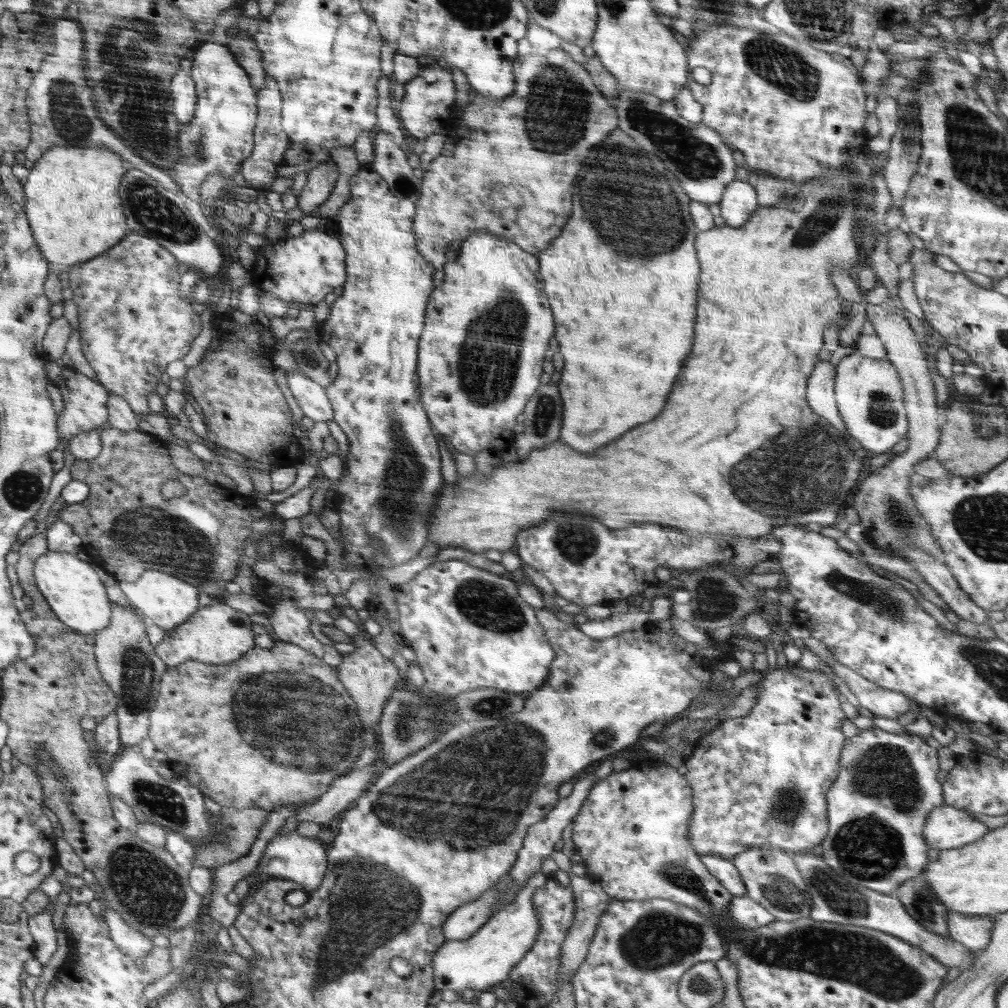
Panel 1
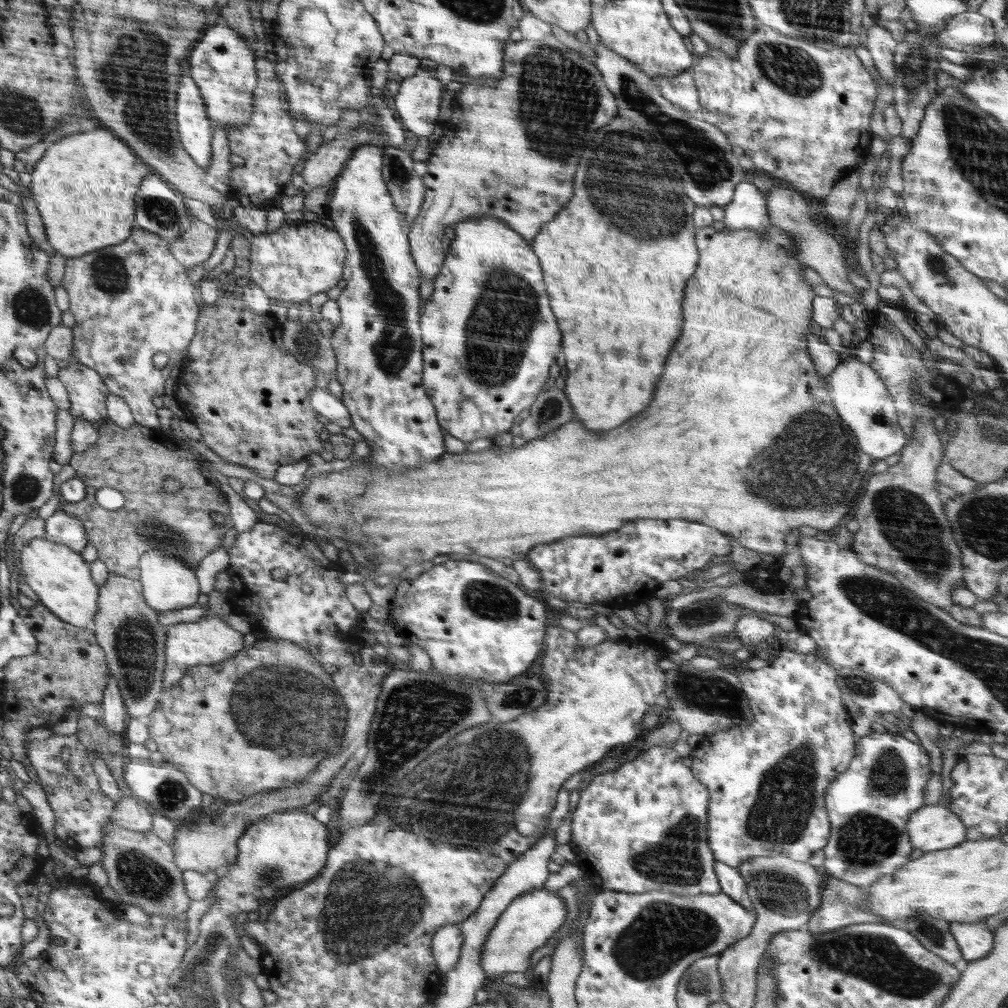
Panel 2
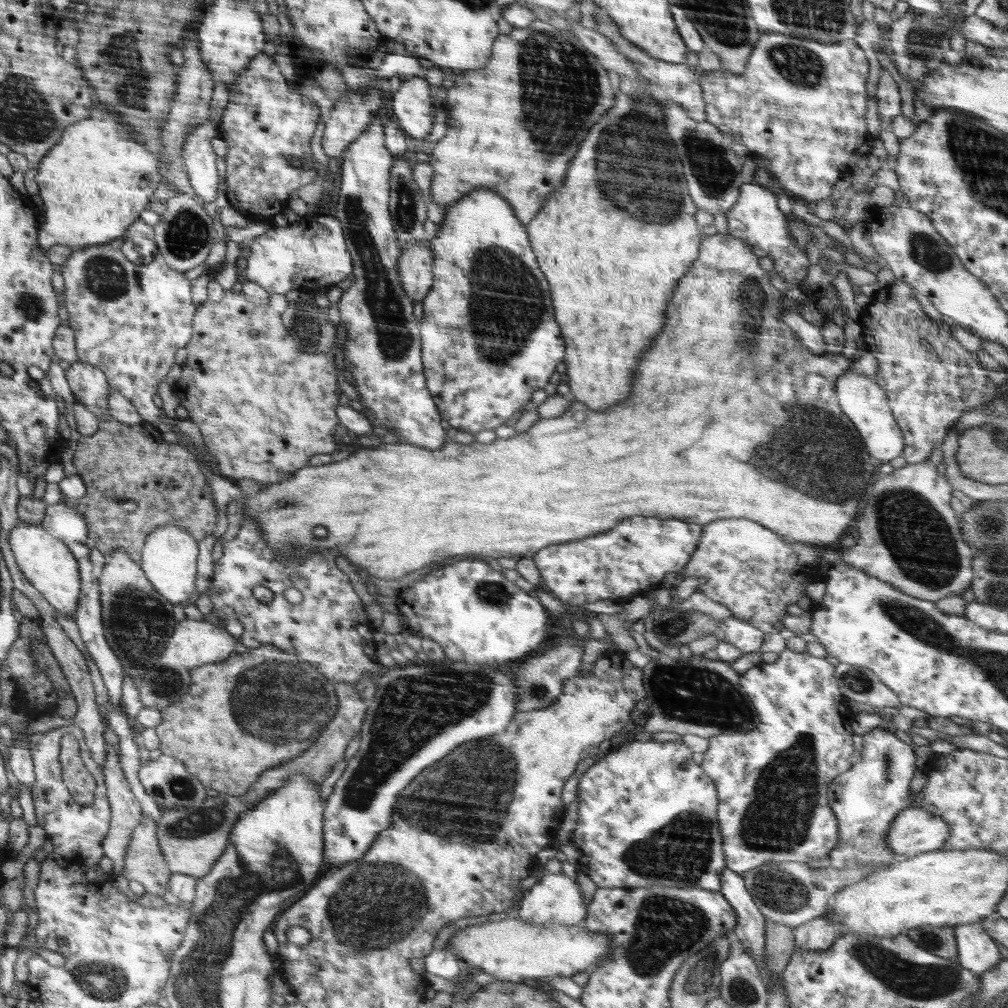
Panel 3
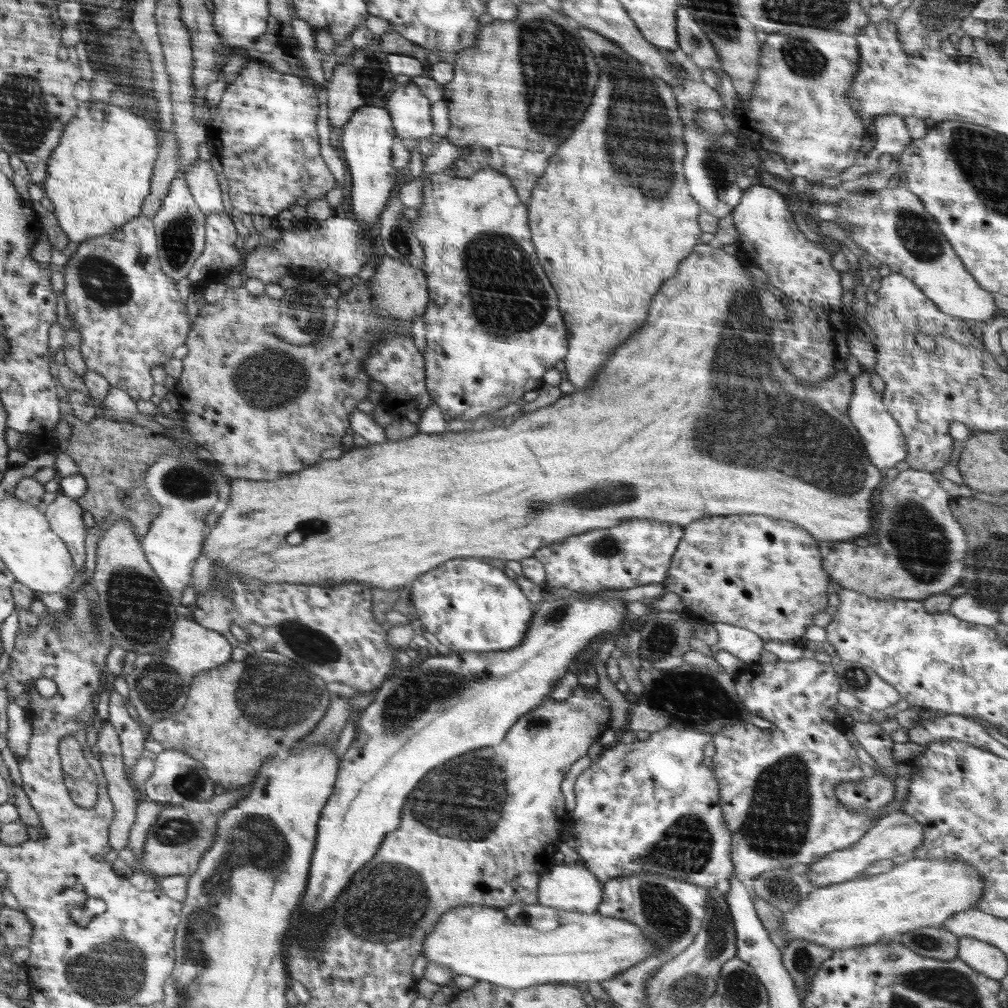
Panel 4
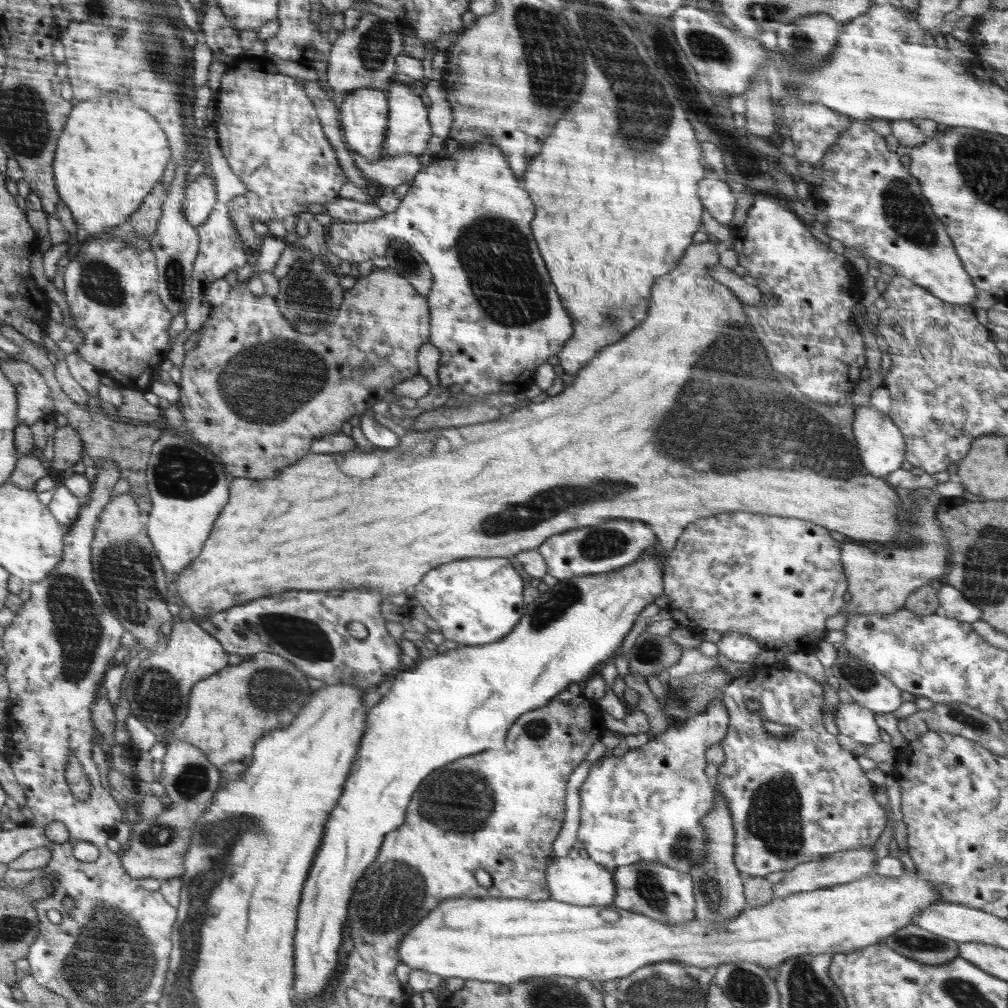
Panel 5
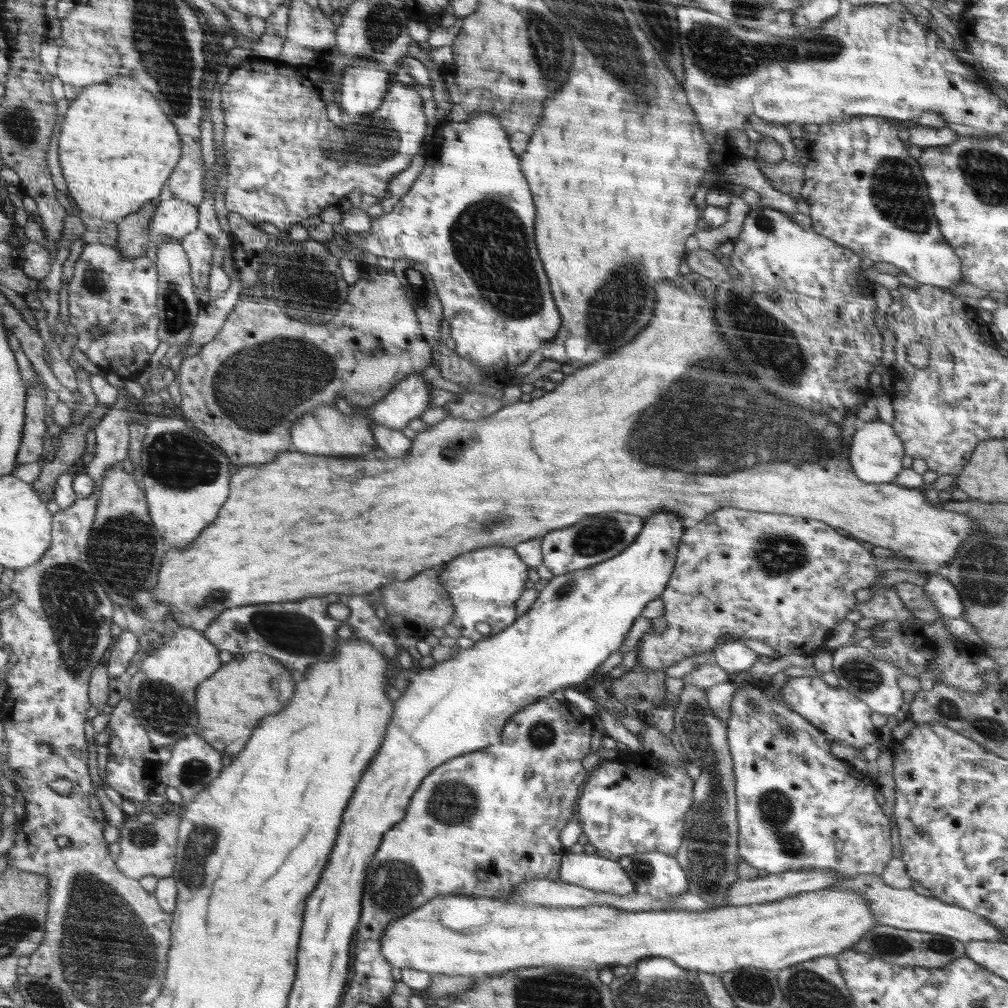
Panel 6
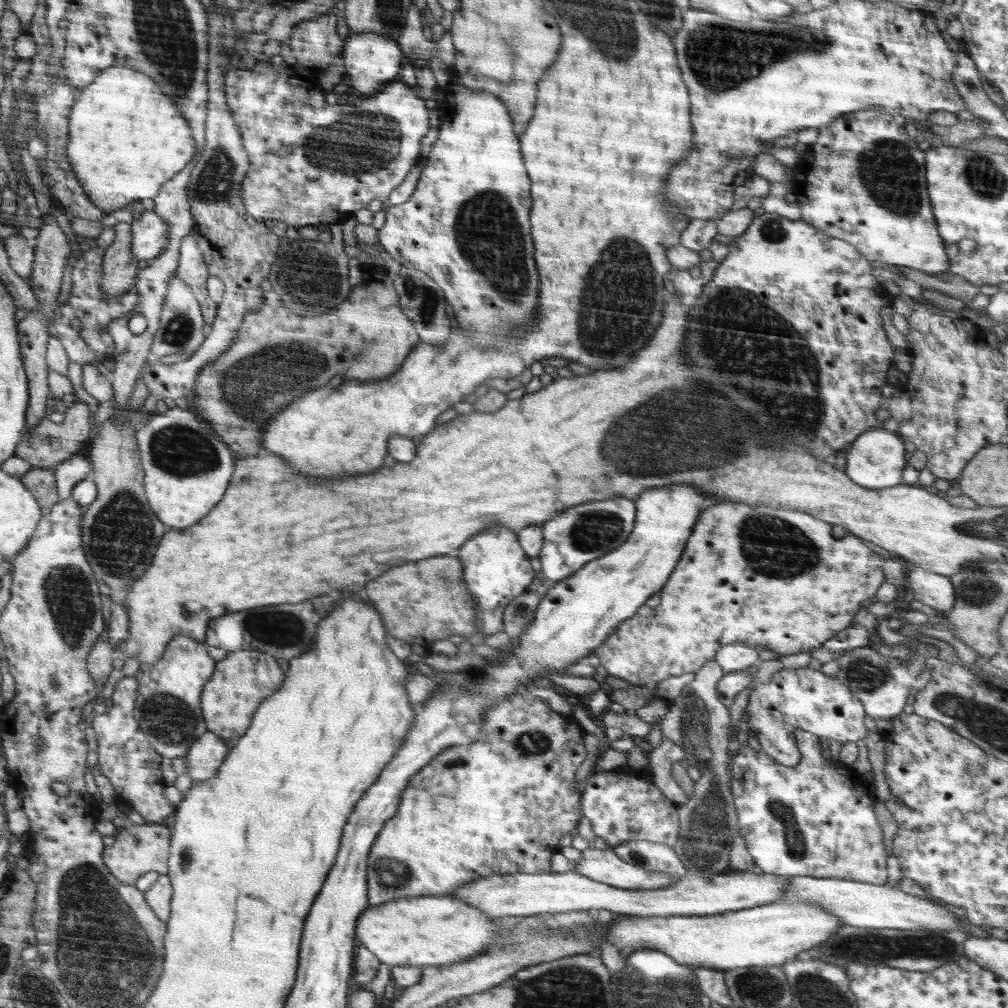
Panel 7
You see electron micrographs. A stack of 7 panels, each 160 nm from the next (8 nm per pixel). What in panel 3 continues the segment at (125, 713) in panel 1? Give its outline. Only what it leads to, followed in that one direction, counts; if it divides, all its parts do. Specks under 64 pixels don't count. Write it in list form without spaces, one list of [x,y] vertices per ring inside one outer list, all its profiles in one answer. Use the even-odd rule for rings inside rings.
[[[119,546],[112,555],[107,557],[107,562],[99,574],[99,599],[101,600],[101,621],[103,622],[104,635],[108,646],[114,651],[115,657],[120,661],[122,670],[129,674],[138,688],[138,684],[144,682],[152,668],[160,660],[161,654],[168,645],[170,636],[174,632],[176,619],[152,620],[152,618],[172,618],[172,604],[168,602],[154,587],[153,583],[146,578],[141,564],[130,559],[130,555]]]

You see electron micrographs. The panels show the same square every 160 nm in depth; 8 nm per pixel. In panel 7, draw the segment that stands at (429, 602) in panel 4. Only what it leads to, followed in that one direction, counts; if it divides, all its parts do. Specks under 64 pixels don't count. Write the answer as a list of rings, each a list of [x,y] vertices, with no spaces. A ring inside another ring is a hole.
[[[490,527],[467,540],[455,553],[464,567],[466,588],[477,601],[474,619],[479,634],[494,635],[502,631],[504,607],[514,598],[533,588],[535,571],[531,558],[520,546],[518,534],[506,527]]]

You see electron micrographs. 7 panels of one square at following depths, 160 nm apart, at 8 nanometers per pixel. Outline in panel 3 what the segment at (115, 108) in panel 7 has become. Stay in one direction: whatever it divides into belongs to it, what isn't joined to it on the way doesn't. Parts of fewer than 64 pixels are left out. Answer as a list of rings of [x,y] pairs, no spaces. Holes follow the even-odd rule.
[[[95,106],[94,112],[88,118],[79,120],[65,129],[64,136],[61,137],[61,140],[53,146],[53,149],[46,154],[46,157],[42,158],[37,172],[34,180],[36,180],[39,186],[38,205],[43,209],[42,216],[45,217],[45,223],[41,226],[39,247],[44,252],[47,252],[54,245],[64,244],[81,249],[86,246],[105,244],[106,242],[114,241],[118,237],[122,237],[125,233],[129,233],[129,228],[140,219],[140,212],[148,207],[149,201],[152,200],[153,193],[158,189],[159,184],[165,182],[163,174],[159,171],[157,157],[154,156],[153,152],[150,152],[149,147],[142,142],[136,142],[132,138],[132,134],[126,130],[126,126],[122,126],[114,114],[106,112],[100,106],[98,108]]]

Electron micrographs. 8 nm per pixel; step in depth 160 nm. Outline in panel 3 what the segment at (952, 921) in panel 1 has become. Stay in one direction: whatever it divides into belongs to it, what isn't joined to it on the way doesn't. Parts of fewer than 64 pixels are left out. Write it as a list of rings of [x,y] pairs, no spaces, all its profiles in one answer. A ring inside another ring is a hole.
[[[980,923],[955,927],[957,940],[957,961],[962,968],[971,970],[977,976],[993,969],[1002,960],[1002,954],[993,938]]]

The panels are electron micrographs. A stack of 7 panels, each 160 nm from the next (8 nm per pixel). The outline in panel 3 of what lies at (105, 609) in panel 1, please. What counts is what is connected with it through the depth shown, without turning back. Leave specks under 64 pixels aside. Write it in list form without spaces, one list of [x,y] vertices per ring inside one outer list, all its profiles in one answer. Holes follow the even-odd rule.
[[[18,520],[16,527],[8,535],[8,544],[14,553],[14,560],[23,576],[40,594],[63,616],[75,618],[82,597],[80,567],[72,551],[65,542],[60,541],[40,525],[22,523]]]

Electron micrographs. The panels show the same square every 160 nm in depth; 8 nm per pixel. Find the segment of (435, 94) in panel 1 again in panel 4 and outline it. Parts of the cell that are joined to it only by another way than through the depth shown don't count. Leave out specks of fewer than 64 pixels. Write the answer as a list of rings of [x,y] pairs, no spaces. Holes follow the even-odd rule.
[[[414,83],[395,84],[385,105],[392,117],[395,136],[409,151],[418,145],[420,138],[433,134],[430,101]]]

